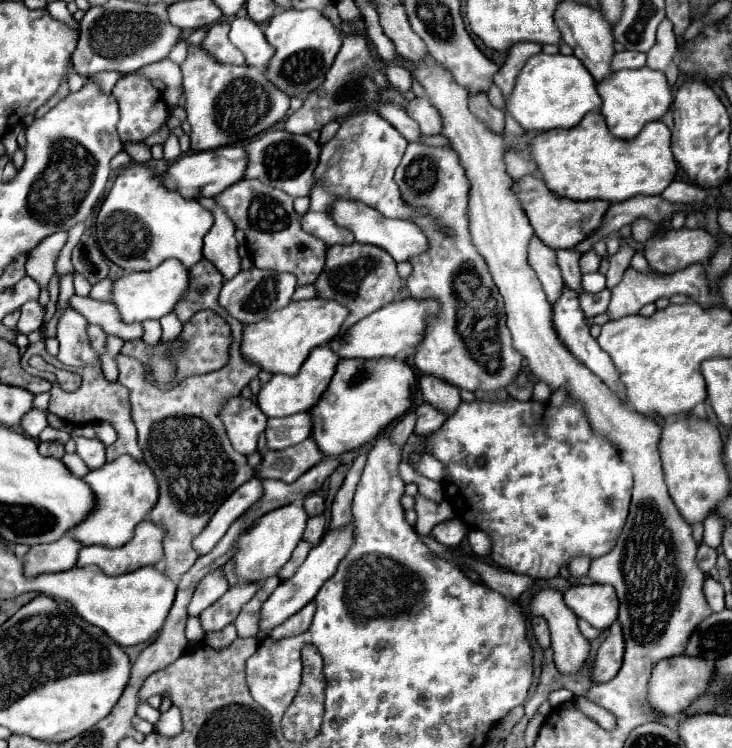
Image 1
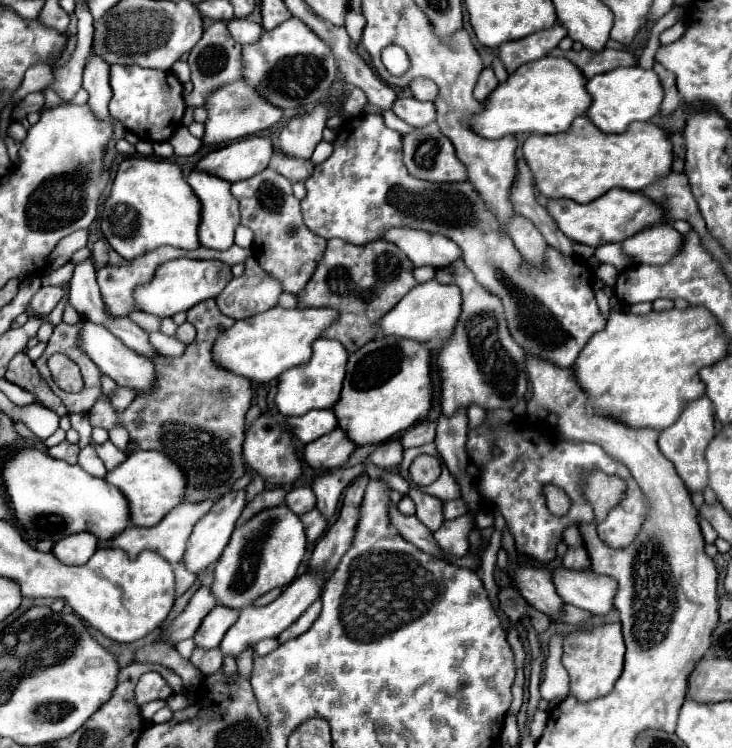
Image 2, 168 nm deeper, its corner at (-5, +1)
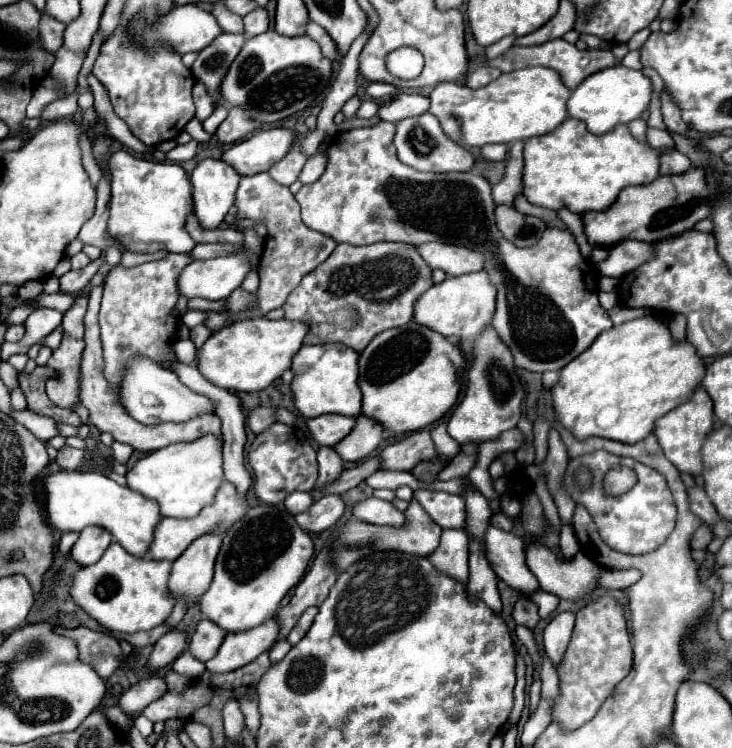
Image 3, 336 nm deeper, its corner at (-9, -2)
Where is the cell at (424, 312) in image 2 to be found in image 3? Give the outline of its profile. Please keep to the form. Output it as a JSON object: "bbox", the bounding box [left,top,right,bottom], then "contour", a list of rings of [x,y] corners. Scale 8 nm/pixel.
{"bbox":[413,270,495,338],"contour":[[[481,270],[473,274],[447,278],[445,282],[429,288],[415,302],[413,320],[443,336],[469,338],[469,336],[479,336],[489,326],[493,314],[495,314],[495,286],[493,282],[489,282],[487,274]]]}

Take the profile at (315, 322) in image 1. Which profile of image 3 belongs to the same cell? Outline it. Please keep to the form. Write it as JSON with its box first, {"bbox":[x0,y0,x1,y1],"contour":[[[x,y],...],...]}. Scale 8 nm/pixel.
{"bbox":[197,318,307,392],"contour":[[[267,318],[235,322],[215,332],[197,350],[197,368],[219,388],[227,388],[231,392],[257,392],[267,388],[291,366],[291,356],[301,348],[305,334],[307,324],[303,322]]]}

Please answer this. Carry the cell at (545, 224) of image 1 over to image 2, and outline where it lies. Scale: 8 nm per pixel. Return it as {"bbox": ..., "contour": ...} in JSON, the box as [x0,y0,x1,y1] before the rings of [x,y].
{"bbox":[547,189,663,247],"contour":[[[611,189],[603,197],[581,205],[567,199],[547,199],[547,213],[555,219],[557,227],[573,241],[581,245],[601,247],[605,243],[621,243],[623,239],[635,235],[637,231],[663,221],[663,211],[651,203],[647,197],[635,191],[625,189]]]}

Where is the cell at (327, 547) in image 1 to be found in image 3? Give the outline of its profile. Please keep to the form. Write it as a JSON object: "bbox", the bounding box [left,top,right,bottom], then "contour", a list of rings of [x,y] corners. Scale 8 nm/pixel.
{"bbox":[205,618,279,674],"contour":[[[271,618],[263,626],[257,626],[255,630],[227,634],[215,658],[211,658],[205,666],[213,674],[233,672],[255,660],[259,654],[263,654],[275,642],[277,634],[279,634],[279,626],[275,624],[275,618]]]}

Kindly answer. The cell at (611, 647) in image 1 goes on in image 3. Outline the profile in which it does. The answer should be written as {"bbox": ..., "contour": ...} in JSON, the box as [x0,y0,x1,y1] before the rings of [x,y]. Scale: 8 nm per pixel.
{"bbox":[551,596,633,732],"contour":[[[599,596],[577,612],[571,642],[563,660],[557,666],[559,696],[551,710],[551,720],[565,732],[577,730],[589,722],[599,706],[607,700],[613,688],[629,674],[633,666],[633,650],[627,632],[627,620],[623,606],[613,596]]]}

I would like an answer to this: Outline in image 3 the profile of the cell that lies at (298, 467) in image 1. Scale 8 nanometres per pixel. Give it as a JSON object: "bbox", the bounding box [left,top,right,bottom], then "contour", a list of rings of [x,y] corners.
{"bbox":[335,416,387,462],"contour":[[[359,416],[353,432],[345,440],[341,440],[335,446],[335,450],[345,462],[359,462],[371,456],[379,448],[379,444],[385,440],[385,436],[387,432],[381,424],[373,422],[373,418]]]}

